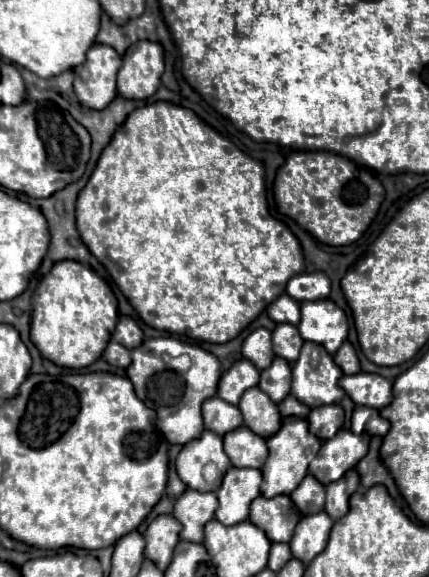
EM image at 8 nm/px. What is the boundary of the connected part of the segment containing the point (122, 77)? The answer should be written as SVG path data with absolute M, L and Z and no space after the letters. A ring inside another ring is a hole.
M139 40L131 44L123 56L123 66L117 74L117 90L123 98L145 100L157 92L163 70L161 44Z

